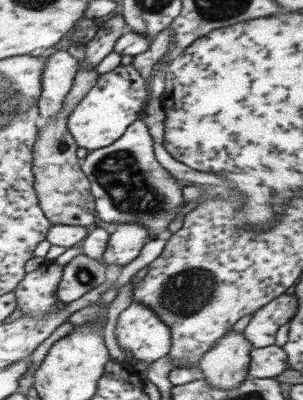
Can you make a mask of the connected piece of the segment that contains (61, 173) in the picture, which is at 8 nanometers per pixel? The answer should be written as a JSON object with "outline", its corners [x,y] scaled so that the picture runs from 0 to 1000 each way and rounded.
{"outline":[[[310,168],[251,178],[231,230],[215,240],[198,283],[158,298],[119,333],[102,410],[102,423],[116,433],[109,468],[129,518],[168,563],[264,563],[300,570],[314,553],[310,493],[297,480],[297,458],[271,430],[248,388],[257,368],[218,320],[218,293],[320,195]]]}

